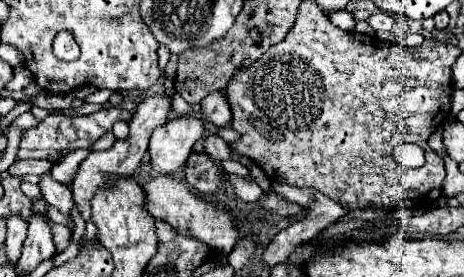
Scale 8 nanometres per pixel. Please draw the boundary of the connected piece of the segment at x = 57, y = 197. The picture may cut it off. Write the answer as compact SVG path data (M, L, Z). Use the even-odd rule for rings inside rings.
M45 172L39 176L39 188L41 188L41 194L47 198L49 204L53 204L57 210L63 210L65 214L69 214L69 210L73 206L69 186L57 182L49 172Z

